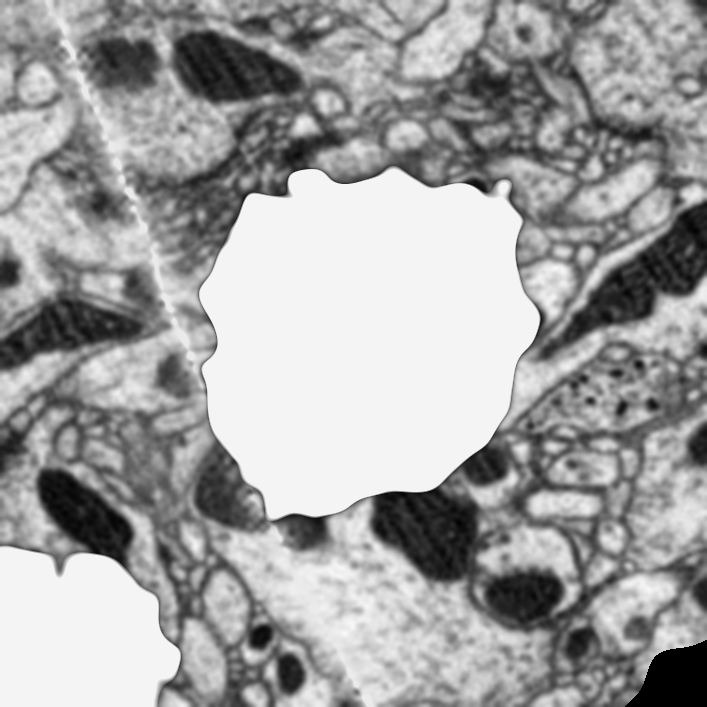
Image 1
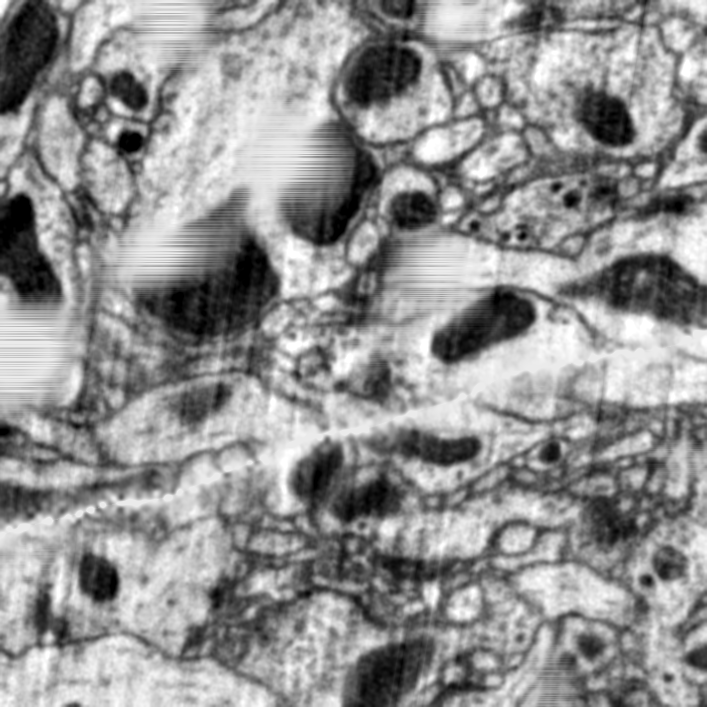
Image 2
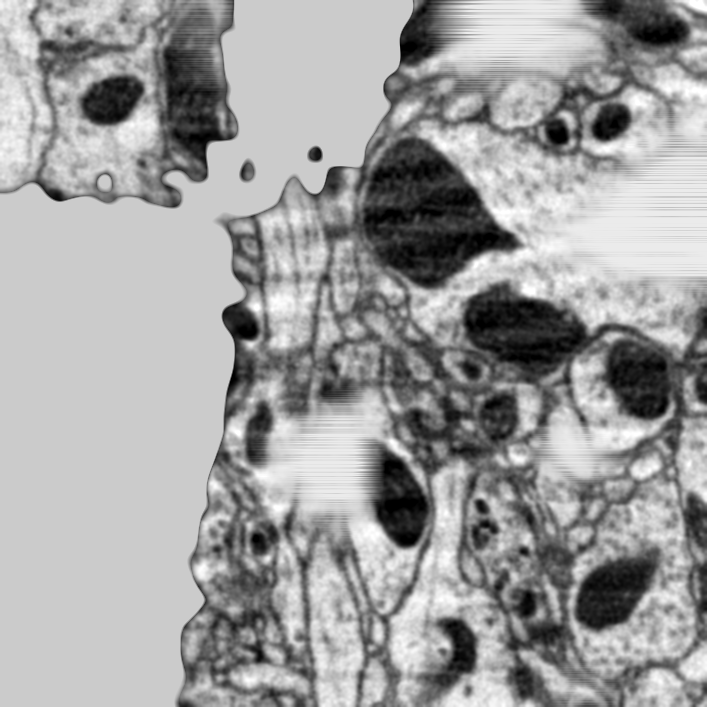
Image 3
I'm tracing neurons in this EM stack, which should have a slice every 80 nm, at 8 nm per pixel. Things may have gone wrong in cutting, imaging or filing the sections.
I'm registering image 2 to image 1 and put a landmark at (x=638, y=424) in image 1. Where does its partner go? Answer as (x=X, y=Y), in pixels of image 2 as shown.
(x=562, y=171)

